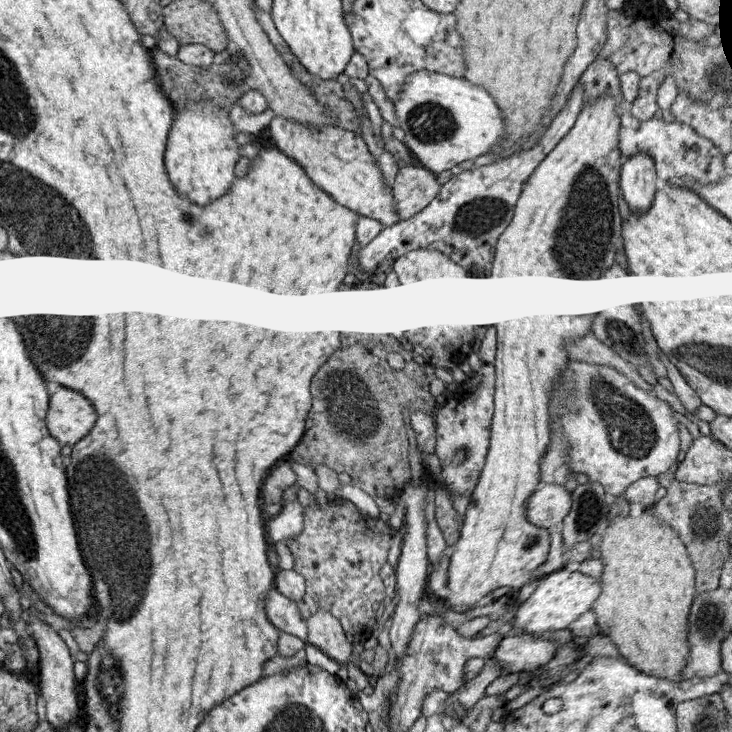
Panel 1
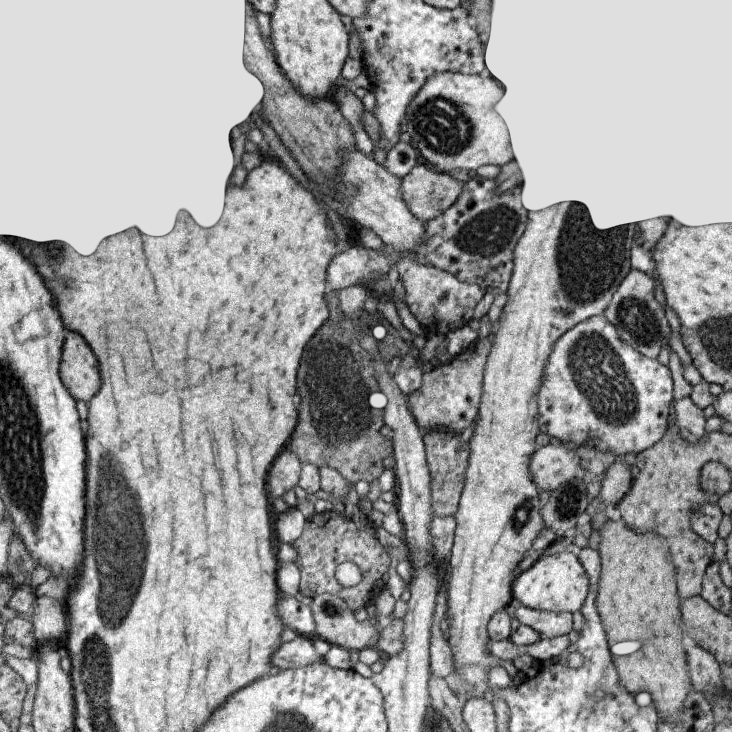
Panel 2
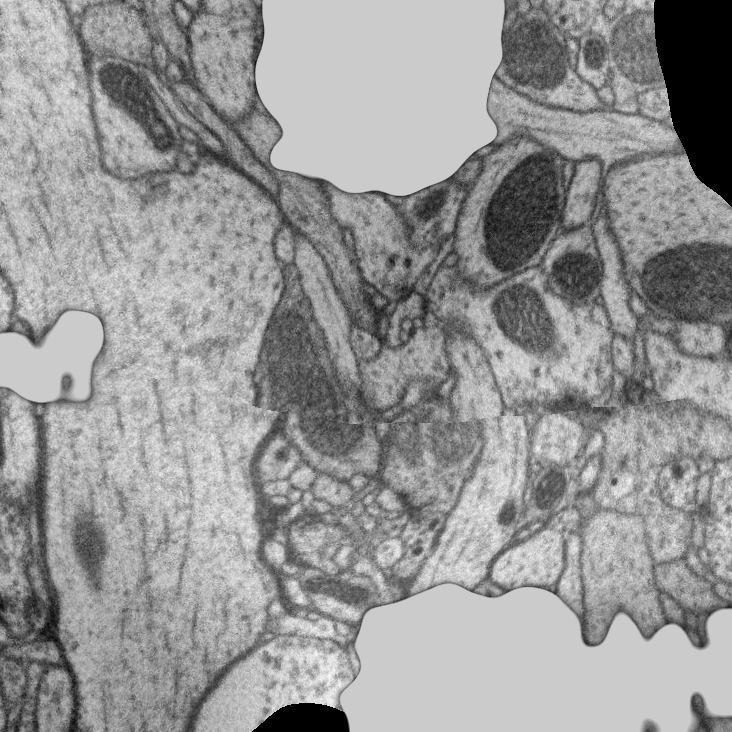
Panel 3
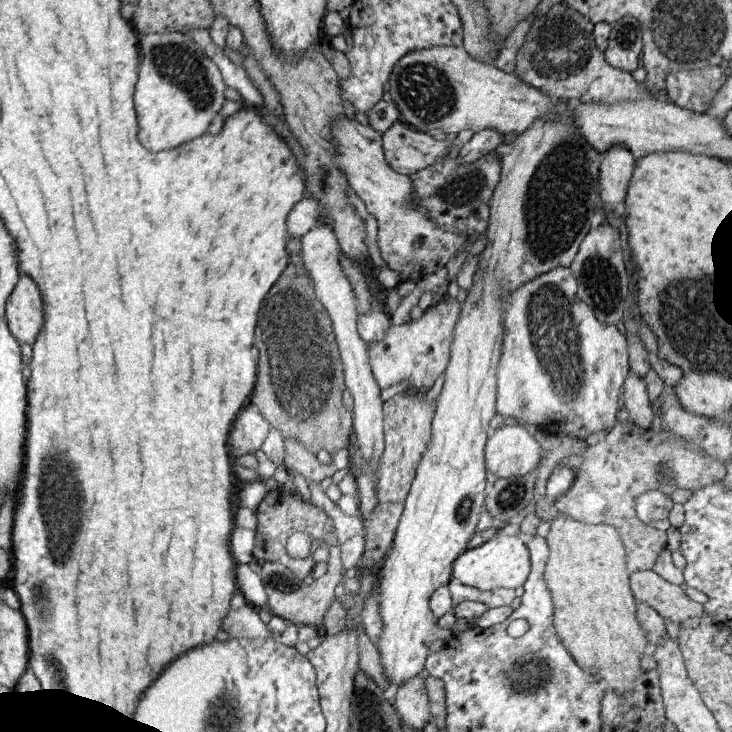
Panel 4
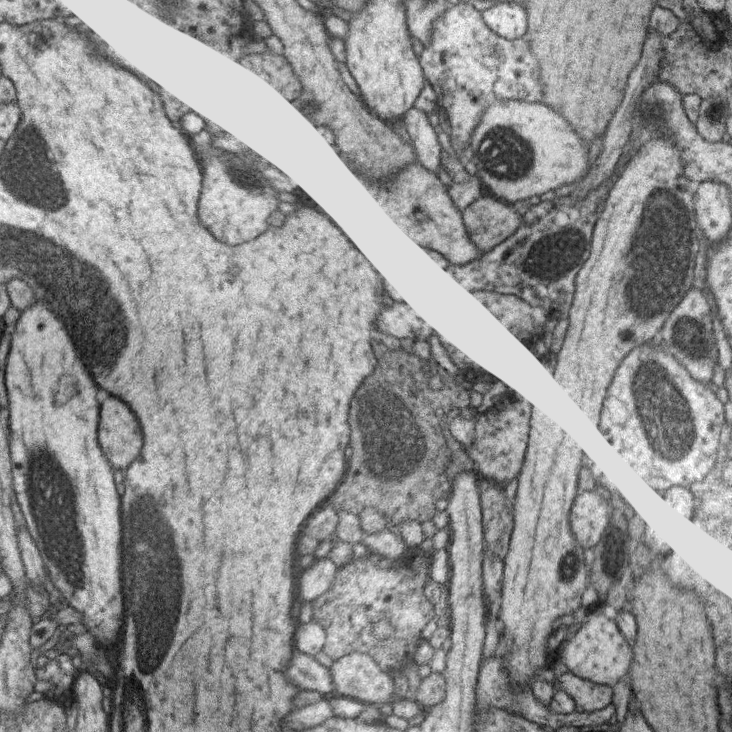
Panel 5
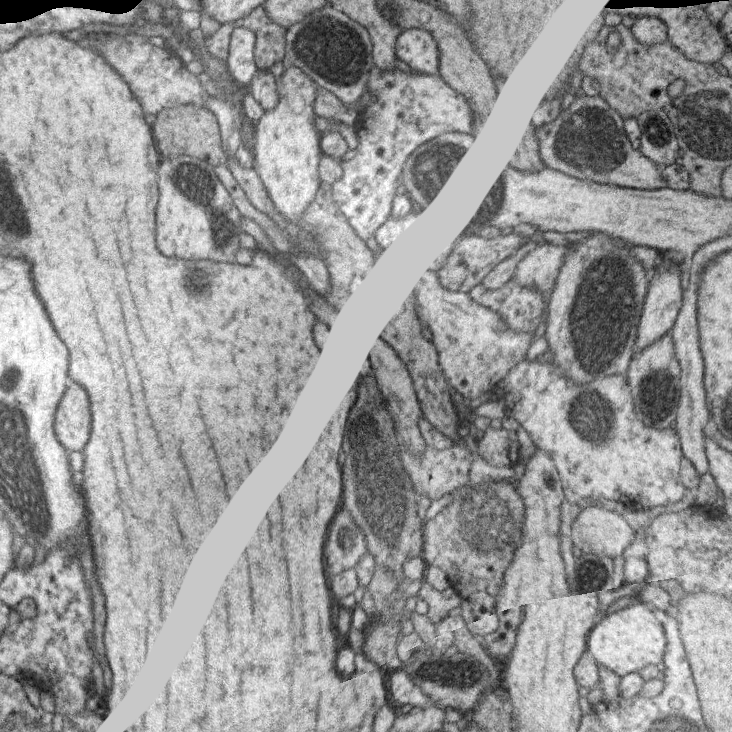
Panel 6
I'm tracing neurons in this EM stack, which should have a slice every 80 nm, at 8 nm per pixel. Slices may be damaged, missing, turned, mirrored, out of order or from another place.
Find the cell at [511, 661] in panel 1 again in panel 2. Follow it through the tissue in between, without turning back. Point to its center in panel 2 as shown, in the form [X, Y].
[548, 625]

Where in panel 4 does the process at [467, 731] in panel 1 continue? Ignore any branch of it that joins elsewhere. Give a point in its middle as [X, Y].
[411, 698]

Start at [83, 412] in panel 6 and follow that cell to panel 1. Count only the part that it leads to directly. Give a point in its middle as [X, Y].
[70, 418]

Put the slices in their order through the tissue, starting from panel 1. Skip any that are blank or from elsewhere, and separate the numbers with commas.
1, 5, 2, 4, 3, 6

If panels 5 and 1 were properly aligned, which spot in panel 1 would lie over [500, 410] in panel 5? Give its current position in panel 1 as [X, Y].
[461, 400]

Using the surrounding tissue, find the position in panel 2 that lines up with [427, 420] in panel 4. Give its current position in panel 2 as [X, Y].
[472, 444]

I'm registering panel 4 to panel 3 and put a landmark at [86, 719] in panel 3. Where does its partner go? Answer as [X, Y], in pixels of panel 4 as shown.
[43, 667]

